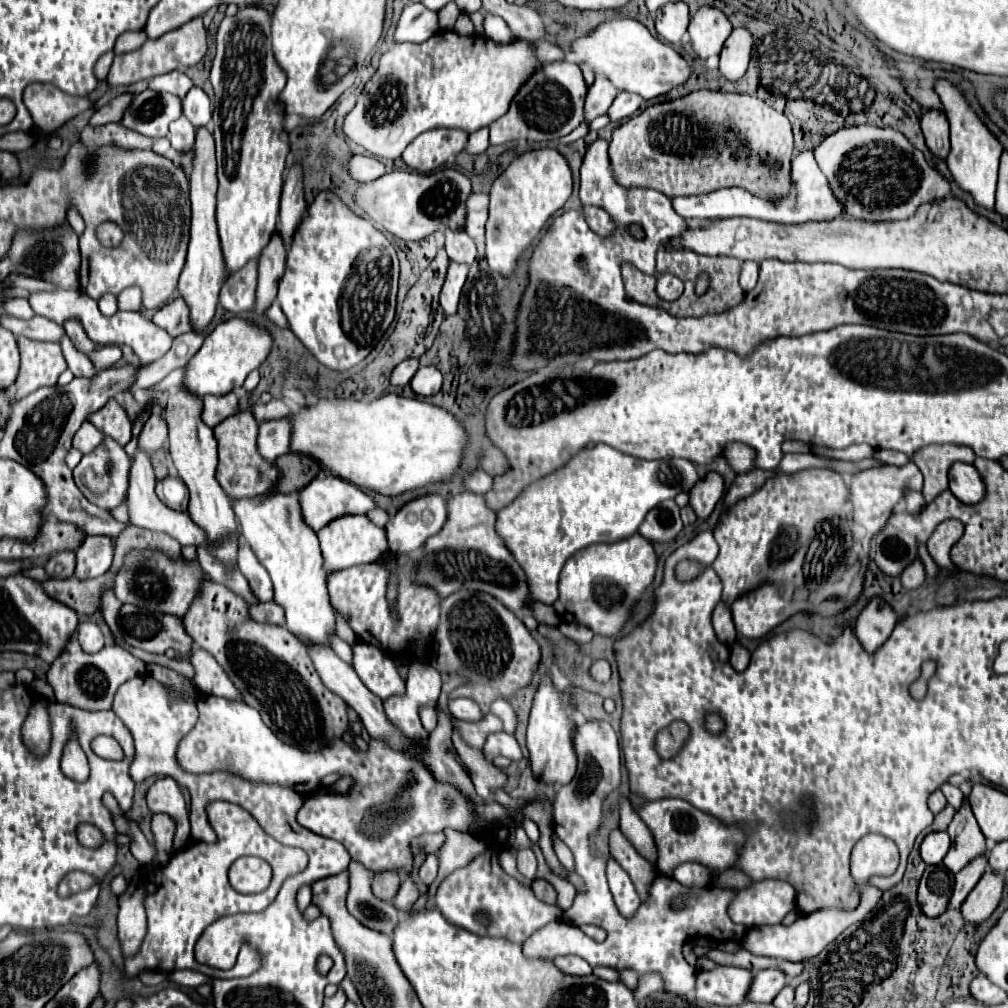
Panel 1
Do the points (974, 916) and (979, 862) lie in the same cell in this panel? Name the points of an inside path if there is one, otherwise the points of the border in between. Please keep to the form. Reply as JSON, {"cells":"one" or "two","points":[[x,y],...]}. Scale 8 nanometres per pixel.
{"cells":"two","points":[[959,909],[988,867]]}

